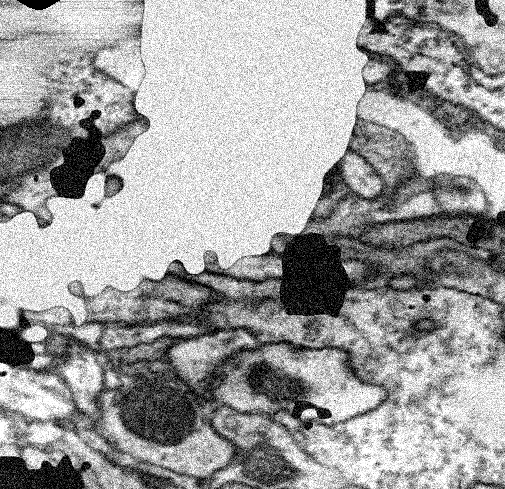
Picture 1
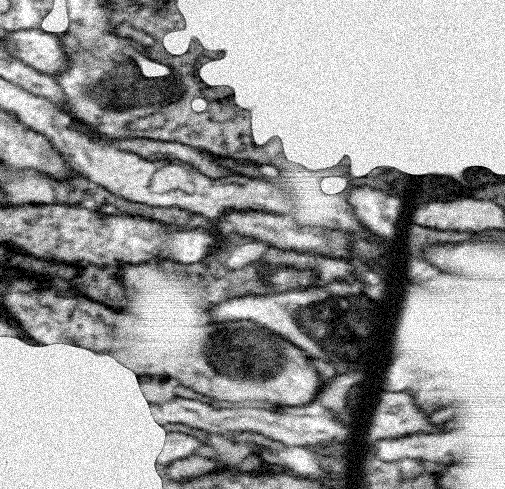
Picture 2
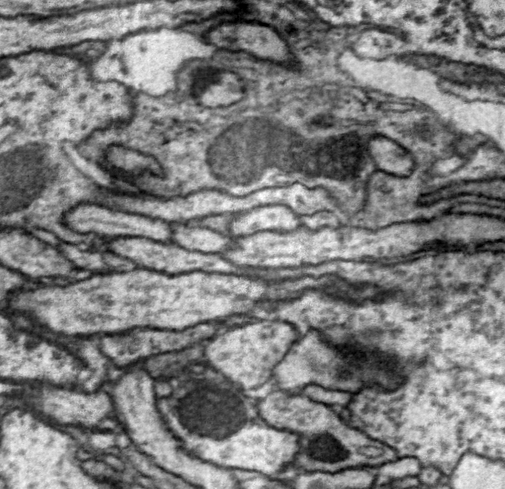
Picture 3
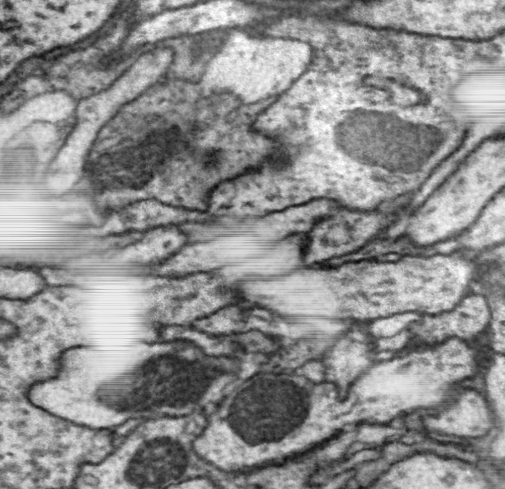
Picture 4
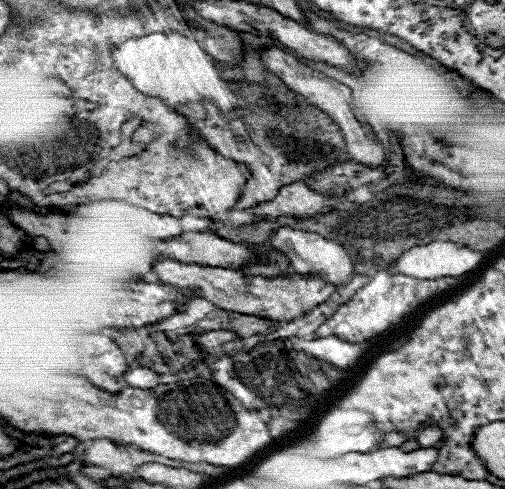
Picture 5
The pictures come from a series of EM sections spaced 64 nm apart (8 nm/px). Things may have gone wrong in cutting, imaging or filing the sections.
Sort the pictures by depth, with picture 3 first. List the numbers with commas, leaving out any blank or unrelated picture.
3, 1, 4, 5, 2

